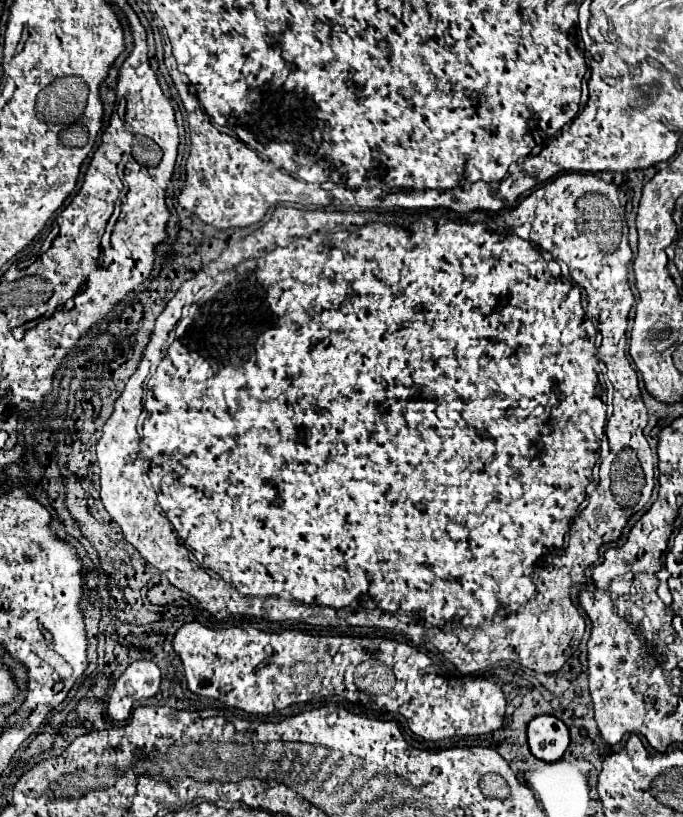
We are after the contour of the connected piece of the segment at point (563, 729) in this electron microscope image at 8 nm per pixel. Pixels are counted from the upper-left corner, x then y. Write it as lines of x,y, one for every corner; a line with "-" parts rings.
536,716
528,724
528,744
530,752
544,760
554,762
564,756
570,746
570,730
556,716

